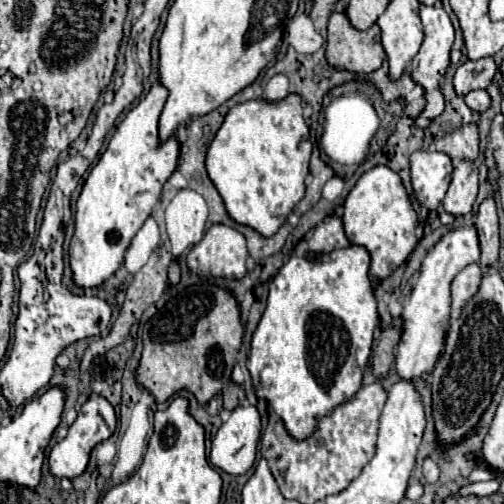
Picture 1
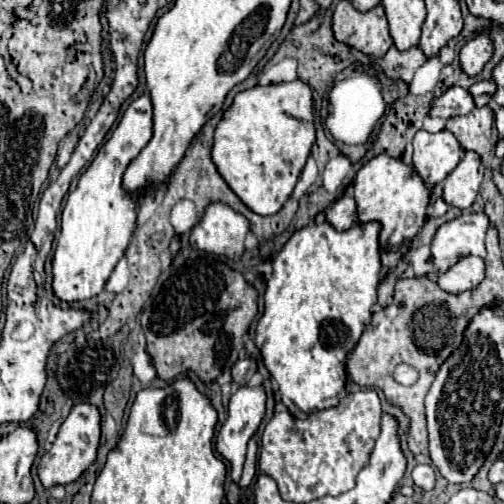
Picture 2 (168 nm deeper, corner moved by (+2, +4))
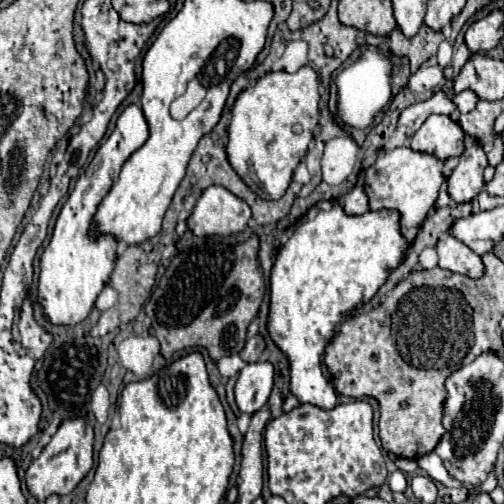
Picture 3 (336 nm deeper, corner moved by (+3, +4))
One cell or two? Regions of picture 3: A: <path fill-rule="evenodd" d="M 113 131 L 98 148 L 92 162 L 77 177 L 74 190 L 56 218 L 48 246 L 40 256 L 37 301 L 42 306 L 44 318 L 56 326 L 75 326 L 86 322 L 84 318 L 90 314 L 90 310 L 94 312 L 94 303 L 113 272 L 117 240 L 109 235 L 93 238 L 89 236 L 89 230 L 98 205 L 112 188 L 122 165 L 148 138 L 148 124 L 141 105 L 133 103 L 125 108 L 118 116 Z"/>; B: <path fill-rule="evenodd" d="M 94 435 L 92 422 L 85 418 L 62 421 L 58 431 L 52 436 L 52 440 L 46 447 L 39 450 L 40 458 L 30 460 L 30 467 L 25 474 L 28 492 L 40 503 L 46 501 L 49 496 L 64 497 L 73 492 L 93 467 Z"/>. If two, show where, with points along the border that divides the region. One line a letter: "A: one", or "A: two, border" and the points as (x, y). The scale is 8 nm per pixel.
A: one
B: one

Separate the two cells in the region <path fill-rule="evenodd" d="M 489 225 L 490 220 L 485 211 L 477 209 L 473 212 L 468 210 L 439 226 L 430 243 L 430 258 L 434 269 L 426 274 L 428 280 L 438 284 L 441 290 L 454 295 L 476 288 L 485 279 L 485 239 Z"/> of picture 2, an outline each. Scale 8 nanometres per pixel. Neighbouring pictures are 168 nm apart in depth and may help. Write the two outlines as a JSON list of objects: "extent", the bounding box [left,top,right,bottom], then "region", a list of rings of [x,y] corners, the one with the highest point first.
[{"extent":[426,209,490,283],"region":[[[482,209],[468,210],[462,213],[454,220],[443,223],[437,228],[434,238],[430,243],[430,258],[433,265],[432,272],[428,272],[426,277],[431,282],[437,283],[437,279],[441,274],[447,272],[451,266],[454,266],[457,261],[467,256],[479,256],[485,259],[486,255],[486,232],[489,228],[490,220]]]},{"extent":[436,255,485,294],"region":[[[470,255],[457,261],[447,272],[441,274],[436,284],[448,294],[462,294],[466,290],[476,288],[485,279],[485,272],[484,259]]]}]

